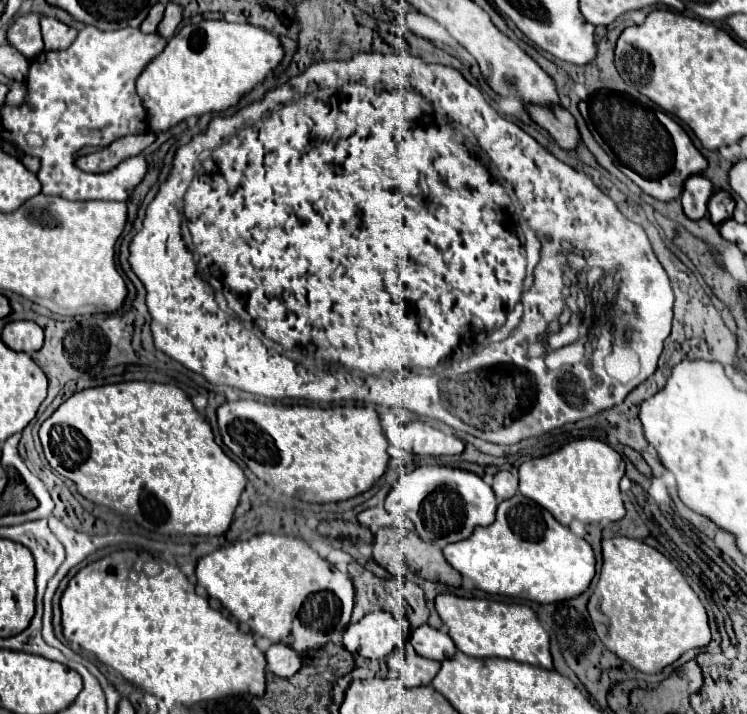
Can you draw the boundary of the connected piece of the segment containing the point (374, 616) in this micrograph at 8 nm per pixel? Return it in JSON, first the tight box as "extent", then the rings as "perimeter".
{"extent":[344,611,402,659],"perimeter":[[[386,611],[368,613],[344,631],[344,647],[366,659],[382,659],[402,643],[402,625]]]}

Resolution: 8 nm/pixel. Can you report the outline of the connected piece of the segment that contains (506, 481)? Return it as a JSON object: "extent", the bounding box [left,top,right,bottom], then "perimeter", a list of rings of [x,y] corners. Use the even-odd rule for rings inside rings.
{"extent":[492,471,518,501],"perimeter":[[[498,471],[494,475],[494,481],[492,481],[492,489],[494,489],[494,495],[498,501],[504,501],[508,497],[512,497],[516,491],[518,491],[518,479],[508,473],[508,471]]]}

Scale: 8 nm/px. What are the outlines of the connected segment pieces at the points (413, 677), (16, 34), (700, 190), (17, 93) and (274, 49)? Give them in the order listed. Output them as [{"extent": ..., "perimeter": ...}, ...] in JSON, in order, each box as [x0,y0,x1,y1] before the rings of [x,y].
[{"extent":[402,653,440,687],"perimeter":[[[406,653],[406,669],[402,675],[402,681],[406,687],[418,687],[418,685],[430,685],[440,669],[438,661],[424,659],[416,653]]]},{"extent":[8,13,44,59],"perimeter":[[[28,13],[16,19],[16,23],[8,29],[8,43],[14,45],[22,55],[34,59],[44,49],[40,35],[40,15]]]},{"extent":[680,175,712,219],"perimeter":[[[692,175],[684,183],[684,191],[680,195],[684,213],[690,219],[706,217],[706,205],[712,195],[712,183],[704,175]]]},{"extent":[6,83,28,105],"perimeter":[[[12,83],[10,85],[10,91],[8,91],[8,95],[6,95],[6,101],[14,101],[14,105],[20,105],[20,103],[24,103],[24,95],[26,95],[28,91],[26,91],[26,87],[24,87],[24,83]]]},{"extent":[138,21,282,129],"perimeter":[[[200,21],[184,25],[140,73],[138,95],[148,113],[150,127],[170,129],[192,115],[224,111],[254,89],[282,61],[278,37],[250,23]]]}]

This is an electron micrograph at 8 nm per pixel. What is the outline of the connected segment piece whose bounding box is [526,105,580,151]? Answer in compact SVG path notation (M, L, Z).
M526 105L528 115L540 125L544 127L554 141L566 149L566 151L574 151L574 147L580 141L580 133L576 129L576 121L574 117L560 105L556 107L546 107L546 105Z

